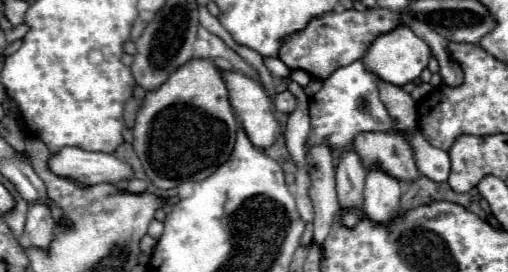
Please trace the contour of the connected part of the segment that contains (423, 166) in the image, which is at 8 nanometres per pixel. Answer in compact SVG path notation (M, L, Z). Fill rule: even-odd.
M416 129L410 137L410 145L414 151L414 159L418 165L418 171L432 179L432 181L448 181L448 173L452 169L452 163L448 161L448 153L442 149L432 147L422 133Z

